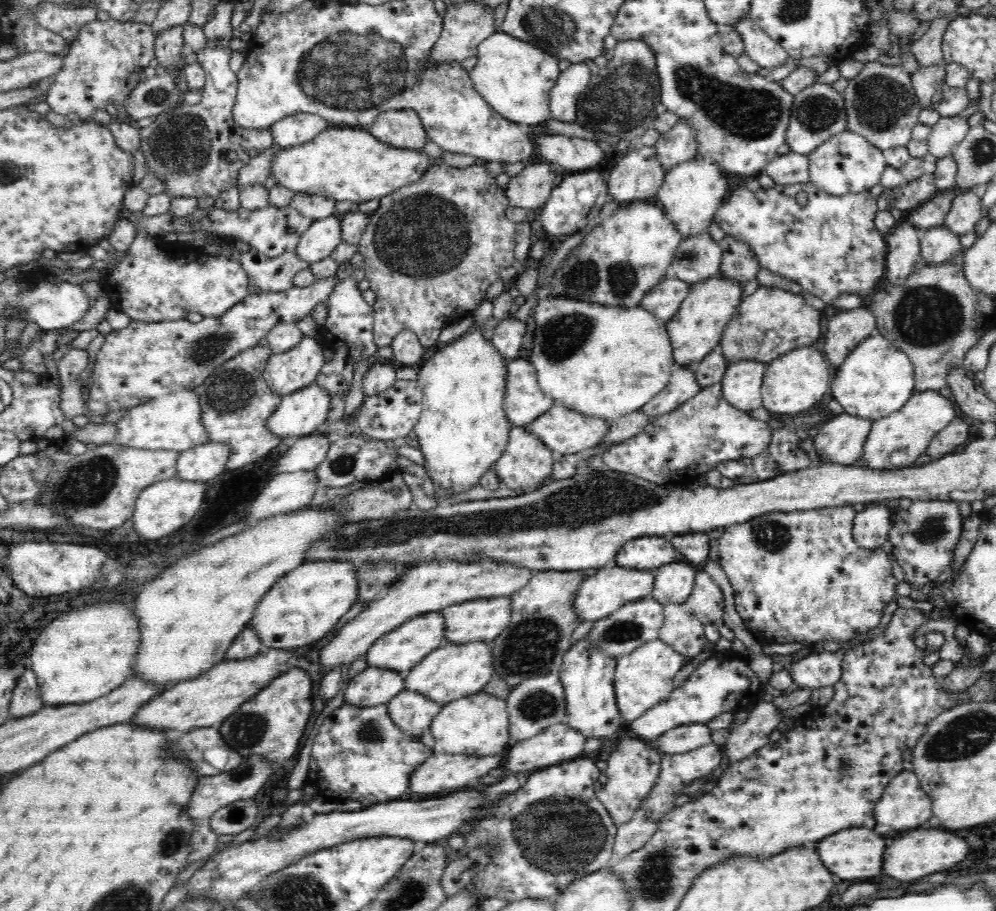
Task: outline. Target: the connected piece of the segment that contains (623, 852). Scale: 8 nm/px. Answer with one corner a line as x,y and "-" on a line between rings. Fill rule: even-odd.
643,807
638,808
634,817
629,822
617,827
613,854
615,859
628,856
628,853
643,848
646,842
658,830
658,821
646,819
646,812

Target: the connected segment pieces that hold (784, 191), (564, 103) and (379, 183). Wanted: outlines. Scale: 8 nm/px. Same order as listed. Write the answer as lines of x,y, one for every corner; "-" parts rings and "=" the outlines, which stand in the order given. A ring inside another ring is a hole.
808,181
806,184
786,186
775,184
774,188
760,187
755,192
746,189
746,187
736,188
726,196
726,199
718,207
714,221
719,224
720,228
722,228
726,235
733,236
736,240
743,240
743,242
752,249
753,254
756,255
761,268
767,268
770,272
782,275
786,278
792,278
792,280
796,280
796,282
802,286
802,290
806,290
806,292
810,292
810,294
822,298
824,302
832,302
832,300
836,300
842,292
853,292
854,294
859,294
861,298
864,298
864,296
874,293
878,284
884,280
884,274
886,273
887,244
885,237
876,228
874,222
874,216
876,216
876,212
878,211
877,199
872,196
870,191
850,192
844,194
844,196
834,196
824,192
815,184
-
802,190
808,192
808,200
805,205
800,206
796,201
796,194
802,192
=
590,62
572,63
560,73
549,96
550,116
564,122
577,120
577,100
596,69
=
328,127
320,132
314,140
306,144
296,145
278,151
272,159
271,175
274,176
279,186
283,186
292,192
305,192
316,194
334,200
350,200
355,205
368,202
373,198
381,199
392,194
396,189
415,183
430,168
430,158
422,148
396,148
389,144
380,143
368,129
352,130
352,128

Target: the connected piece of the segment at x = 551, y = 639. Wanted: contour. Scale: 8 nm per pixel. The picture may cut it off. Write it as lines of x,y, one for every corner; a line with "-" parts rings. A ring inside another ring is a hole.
580,570
532,571
530,582
509,596
511,622
492,645
493,678
501,678
513,688
528,678
559,672
563,656
572,646
572,634
582,622
574,613
573,600
584,578

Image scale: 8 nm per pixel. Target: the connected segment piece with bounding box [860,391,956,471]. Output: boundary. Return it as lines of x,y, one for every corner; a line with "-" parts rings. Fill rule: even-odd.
915,391
900,411
873,422
864,443
860,465
869,467
872,471
889,470
895,468
890,463
890,454
894,450
907,450
908,457
902,466
914,466
922,454
927,454
928,445
934,436
956,418
953,403
951,398
944,398
938,391

